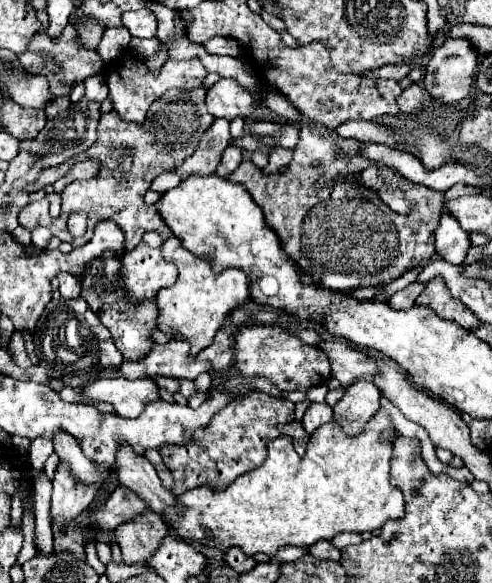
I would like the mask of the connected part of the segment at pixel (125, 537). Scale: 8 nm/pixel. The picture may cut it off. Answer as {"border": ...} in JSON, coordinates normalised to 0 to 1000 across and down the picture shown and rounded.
{"border":[[[313,877],[276,887],[264,897],[248,897],[236,911],[236,931],[248,942],[252,966],[260,969],[301,969],[297,959],[321,942],[321,931],[341,918],[341,901]]]}

